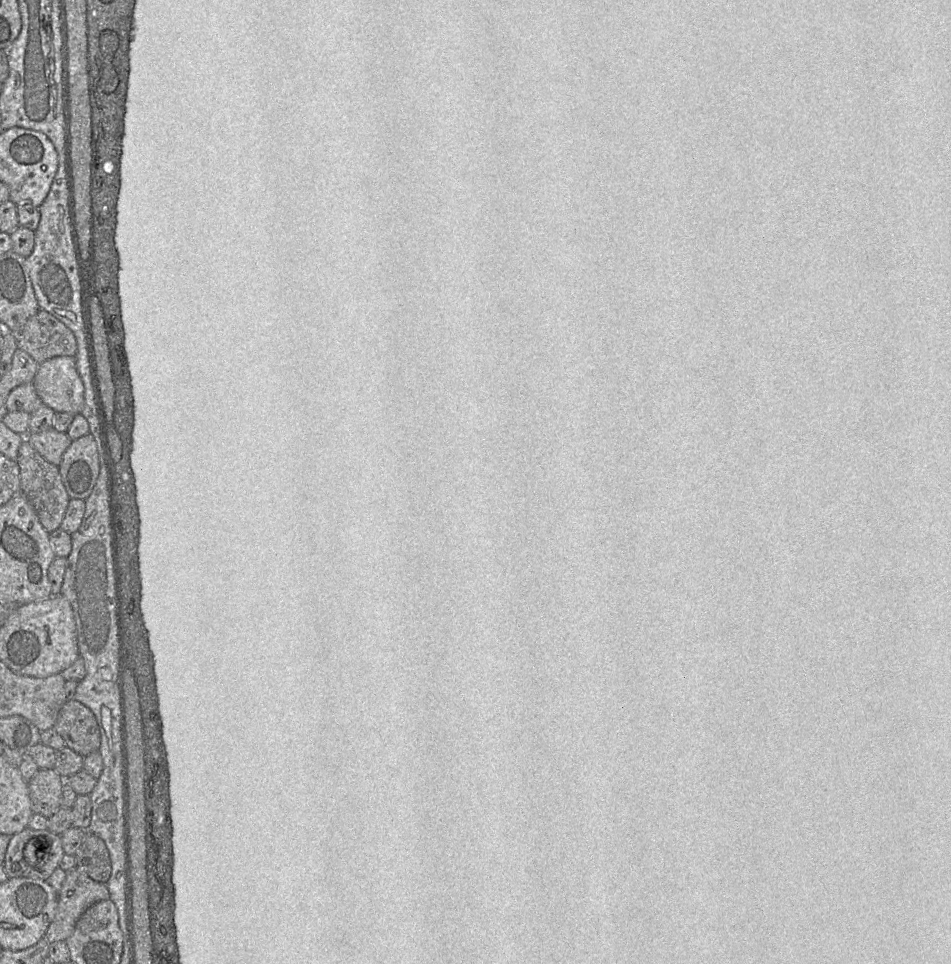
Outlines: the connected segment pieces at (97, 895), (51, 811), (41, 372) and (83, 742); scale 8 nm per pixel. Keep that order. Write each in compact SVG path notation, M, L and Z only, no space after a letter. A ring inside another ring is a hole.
M75 866L67 871L57 895L55 915L45 933L48 942L66 941L81 915L95 903L109 897L106 884L94 881L82 869Z
M53 768L39 769L28 781L29 797L33 813L50 818L62 807L62 791L65 779Z
M58 356L39 364L33 385L42 403L55 412L79 414L84 404L84 386L75 357Z
M66 701L58 712L53 728L63 738L65 746L82 757L98 752L98 724L91 710L82 703Z

